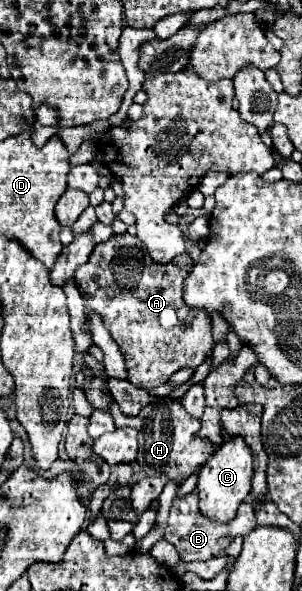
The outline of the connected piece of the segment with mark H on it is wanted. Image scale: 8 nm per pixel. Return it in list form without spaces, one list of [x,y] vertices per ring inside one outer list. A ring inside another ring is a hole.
[[[161,397],[153,403],[149,403],[147,407],[143,407],[137,417],[121,415],[113,407],[113,419],[115,419],[117,427],[133,427],[139,431],[137,463],[141,465],[141,469],[147,475],[161,475],[163,473],[169,479],[185,479],[215,453],[215,447],[211,443],[207,443],[207,439],[199,437],[199,429],[201,429],[199,419],[189,415],[179,399]]]

